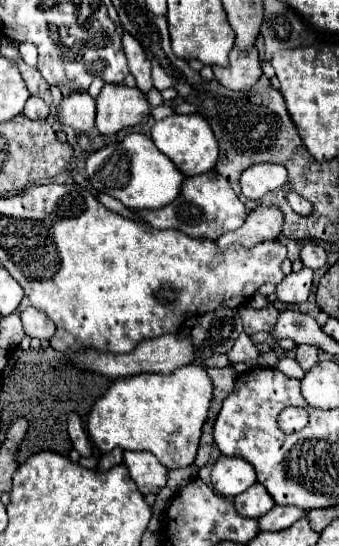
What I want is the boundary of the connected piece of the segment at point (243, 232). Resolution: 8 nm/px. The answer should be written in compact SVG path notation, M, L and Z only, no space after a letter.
M257 204L249 214L241 228L233 232L225 232L217 238L219 248L229 248L231 244L241 244L245 248L251 248L253 244L259 244L261 240L277 240L281 236L283 226L283 214L279 208Z

